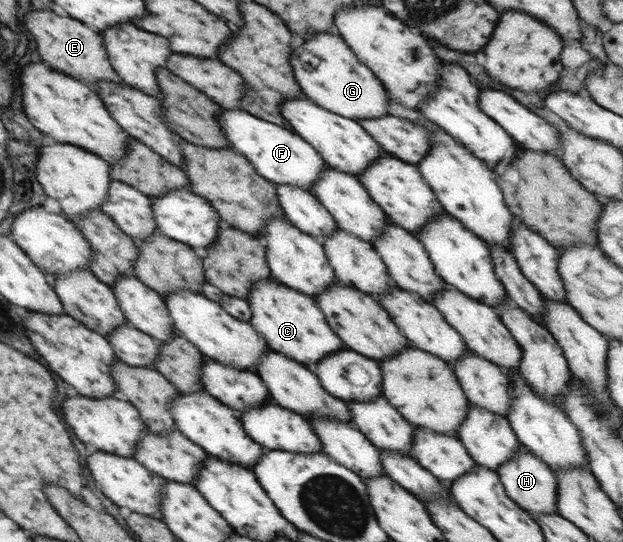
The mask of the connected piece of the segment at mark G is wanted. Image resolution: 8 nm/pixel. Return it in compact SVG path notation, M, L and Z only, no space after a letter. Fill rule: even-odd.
M335 32L314 33L313 37L293 48L289 61L302 92L318 106L354 120L388 115L387 90L382 81L358 60L354 51ZM304 50L314 56L310 62L300 61L300 54Z

